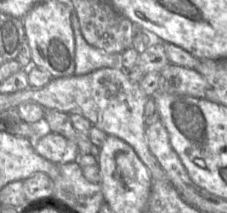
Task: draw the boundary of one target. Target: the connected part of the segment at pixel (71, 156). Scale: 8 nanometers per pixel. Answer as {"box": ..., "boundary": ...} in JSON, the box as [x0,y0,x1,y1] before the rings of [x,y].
{"box":[34,133,79,164],"boundary":[[[48,133],[34,143],[34,150],[54,164],[76,162],[79,150],[76,144],[56,133]]]}

